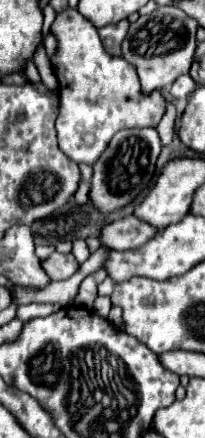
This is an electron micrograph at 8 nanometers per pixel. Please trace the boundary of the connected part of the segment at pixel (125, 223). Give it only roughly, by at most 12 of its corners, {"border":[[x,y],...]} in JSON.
{"border":[[126,216],[102,230],[112,250],[144,246],[158,228]]}

